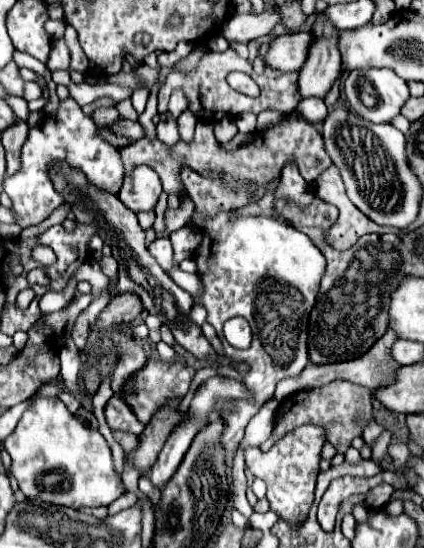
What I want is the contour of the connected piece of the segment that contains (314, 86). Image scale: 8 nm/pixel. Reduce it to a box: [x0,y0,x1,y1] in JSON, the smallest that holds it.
[297,16,341,100]

